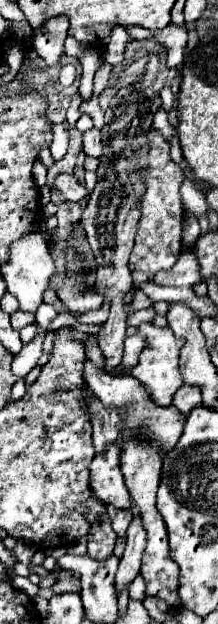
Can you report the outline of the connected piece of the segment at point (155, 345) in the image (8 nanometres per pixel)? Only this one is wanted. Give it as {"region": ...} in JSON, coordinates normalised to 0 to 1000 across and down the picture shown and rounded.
{"region":[[[693,518],[638,521],[638,534],[674,540],[674,556],[647,563],[638,582],[610,588],[601,601],[665,617],[665,623],[711,649],[766,652],[766,649],[784,649],[803,627],[839,617],[839,604],[821,595],[821,559],[839,556],[839,543],[812,543],[775,524],[729,527]]]}

